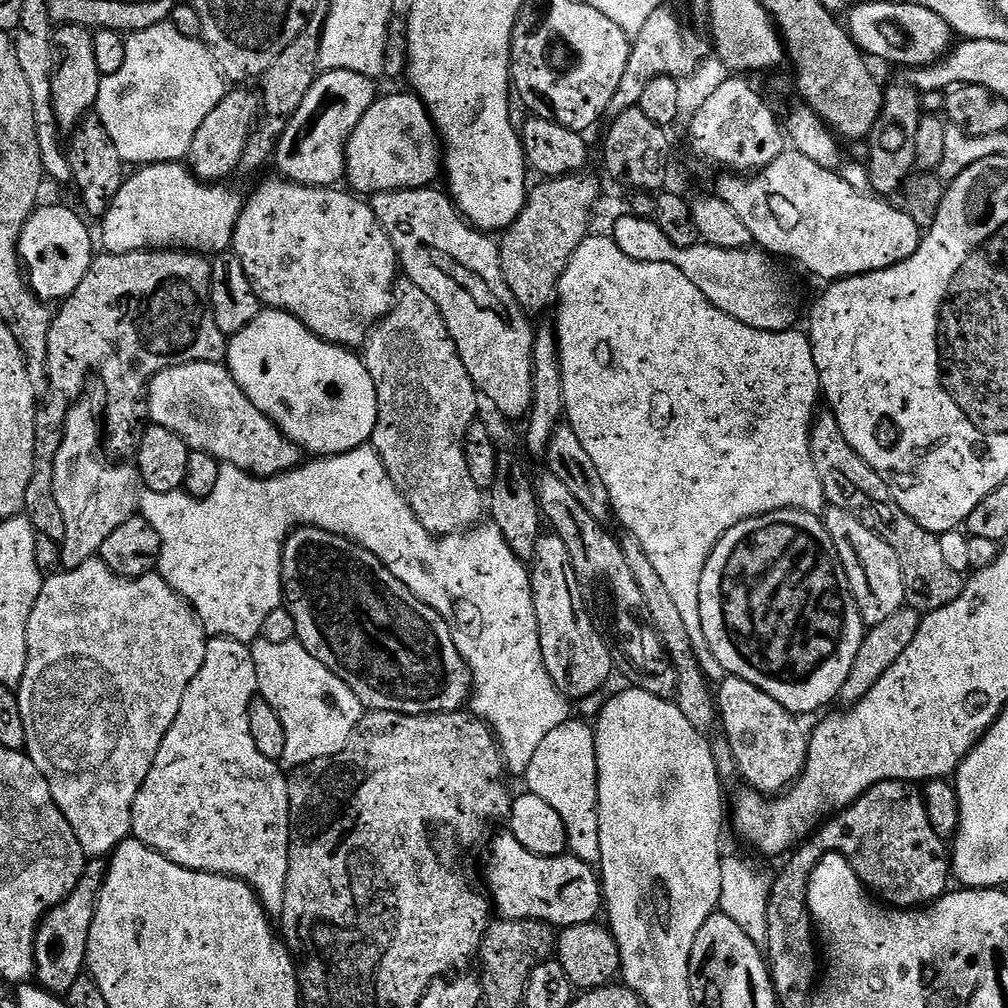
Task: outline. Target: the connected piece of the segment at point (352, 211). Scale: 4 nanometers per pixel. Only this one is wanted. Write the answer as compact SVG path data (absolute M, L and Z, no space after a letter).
M275 178L268 180L265 184L260 184L252 192L252 197L244 200L244 209L240 212L240 217L234 230L231 251L242 262L242 270L246 270L246 278L250 278L250 286L254 286L254 294L258 294L261 305L265 309L278 312L289 312L298 322L302 322L318 338L322 338L331 344L340 344L349 350L363 349L368 343L368 336L375 325L383 320L394 303L394 289L398 283L398 261L396 251L386 234L386 230L378 222L374 214L371 203L343 187L333 186L330 188L307 188L305 184L293 184L291 180Z

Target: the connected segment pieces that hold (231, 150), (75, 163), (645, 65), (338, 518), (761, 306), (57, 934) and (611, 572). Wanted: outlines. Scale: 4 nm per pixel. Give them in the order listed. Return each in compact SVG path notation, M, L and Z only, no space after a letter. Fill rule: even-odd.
M236 86L225 91L222 102L210 110L210 115L198 126L198 134L194 134L194 142L190 142L190 150L186 157L187 167L197 180L205 182L224 182L231 172L239 169L242 150L246 150L246 142L250 138L256 121L262 112L262 101L255 91L247 92L247 87Z
M95 114L85 116L82 123L76 129L73 129L71 136L66 151L68 161L71 164L74 186L78 188L82 196L83 207L81 206L81 209L90 218L92 216L96 220L103 219L125 182L126 166L117 148L115 148L113 138L102 126L99 116Z
M671 6L654 10L654 14L646 18L642 30L638 30L638 34L631 37L630 43L632 53L626 62L626 74L622 74L622 82L618 90L614 90L614 98L608 107L612 116L637 107L650 82L663 76L673 76L680 81L684 76L694 75L706 56L703 42L680 21L679 14Z
M371 446L355 448L341 456L312 458L309 461L309 464L308 461L301 463L299 468L294 468L290 472L282 472L278 476L267 478L253 476L250 472L243 472L238 466L221 463L220 473L218 474L218 486L214 486L214 494L210 494L201 500L194 498L189 492L183 490L178 492L150 492L144 490L138 496L139 515L143 516L146 522L150 522L154 526L154 530L158 530L158 538L160 539L158 575L181 598L192 605L196 616L199 618L207 634L214 638L218 636L230 637L232 640L242 641L243 644L250 645L252 657L256 663L256 673L258 674L259 699L270 702L270 706L274 706L274 714L278 714L278 718L282 718L282 730L286 730L286 750L284 751L284 759L282 761L283 767L288 770L295 770L301 768L303 764L314 762L318 758L326 758L327 756L338 754L350 742L350 734L354 734L358 722L366 714L366 709L361 704L360 699L354 694L354 690L350 690L350 686L346 686L346 682L342 682L342 678L338 678L338 674L334 674L326 666L322 666L322 662L318 662L318 658L314 658L314 654L307 652L299 640L266 642L259 639L262 623L266 620L267 615L281 607L283 603L283 588L281 586L282 558L284 557L284 544L288 540L288 535L296 531L298 526L321 528L322 530L333 529L339 536L350 538L358 546L370 550L370 554L374 554L374 558L378 558L378 562L382 562L382 566L386 566L386 570L390 570L390 574L394 574L394 578L398 578L398 582L402 582L407 586L418 599L426 602L426 606L434 609L448 623L450 634L454 638L454 646L458 646L458 654L462 654L462 658L472 675L470 711L479 720L487 722L496 739L500 741L500 753L504 755L505 769L511 775L513 772L516 776L522 775L525 771L524 780L528 783L527 791L531 795L542 798L542 802L549 804L558 813L558 818L562 818L562 822L566 826L566 834L568 835L568 852L582 862L593 866L599 865L602 845L598 843L598 814L596 813L598 810L596 733L591 723L583 724L580 720L568 720L568 715L571 714L573 705L568 697L563 696L554 686L554 682L546 670L546 662L542 658L542 646L540 645L540 635L538 634L538 618L536 617L534 598L532 597L532 578L525 561L519 560L514 554L514 550L510 550L510 545L507 544L506 538L502 538L502 530L498 530L498 526L491 522L481 522L476 527L469 528L467 532L461 532L454 536L442 536L439 538L433 536L431 532L426 530L426 526L422 526L422 522L418 522L418 518L414 514L412 507L406 502L406 498L400 493L398 486L394 486L394 482L390 478L382 458L375 448Z
M623 214L616 220L616 232L614 239L616 245L630 258L638 262L658 262L659 264L673 264L722 314L730 314L738 322L750 326L754 330L766 330L767 332L787 332L797 327L796 319L800 316L800 300L796 297L796 288L792 285L792 280L783 272L782 269L776 268L777 261L771 255L765 254L759 247L742 249L719 249L718 246L699 242L688 249L680 249L674 246L673 242L667 238L656 224L655 219L647 220L638 218L631 214Z
M92 858L85 863L84 877L78 886L58 906L54 906L41 918L36 927L36 971L35 983L57 994L67 994L70 986L85 971L88 959L88 935L96 913L100 888L108 873L108 860Z
M549 472L543 474L534 482L541 515L566 544L583 602L599 637L610 650L613 665L626 676L629 685L663 700L672 700L676 694L677 672L655 629L648 625L645 598L622 554L619 539L612 536L603 523L592 518L559 478Z

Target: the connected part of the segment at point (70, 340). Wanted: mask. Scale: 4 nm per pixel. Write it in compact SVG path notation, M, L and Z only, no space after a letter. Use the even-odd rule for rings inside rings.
M183 250L127 252L121 256L100 254L93 259L86 278L78 282L74 294L70 294L67 300L55 309L49 330L48 357L46 358L47 389L42 403L36 409L34 478L30 478L30 486L26 486L26 502L23 511L23 515L27 516L37 533L56 541L66 538L64 515L54 502L52 489L54 466L52 463L60 440L64 437L64 418L69 408L84 395L89 387L88 375L91 372L97 372L101 380L99 383L104 389L103 451L117 461L128 462L138 454L142 434L150 426L149 380L162 370L179 364L193 364L194 362L224 364L228 359L228 341L229 337L224 336L222 330L218 330L218 322L214 322L211 259Z

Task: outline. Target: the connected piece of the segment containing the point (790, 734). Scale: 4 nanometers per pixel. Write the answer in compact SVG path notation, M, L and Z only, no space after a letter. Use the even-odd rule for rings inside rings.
M728 676L715 689L714 699L718 709L718 720L724 724L723 739L730 742L730 750L736 759L736 770L739 779L744 779L749 789L754 792L763 792L772 798L792 787L800 779L804 771L804 762L808 757L809 737L800 729L800 724L793 713L787 712L782 702L774 702L766 690L758 690L754 682L746 682L737 676Z

